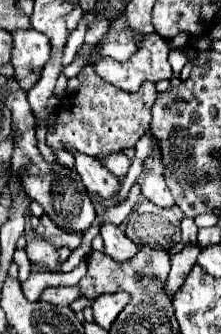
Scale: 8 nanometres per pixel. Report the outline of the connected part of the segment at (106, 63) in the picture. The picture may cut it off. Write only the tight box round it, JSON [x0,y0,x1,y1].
[91,31,173,93]

